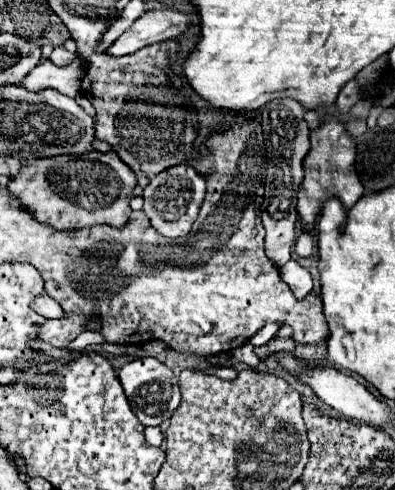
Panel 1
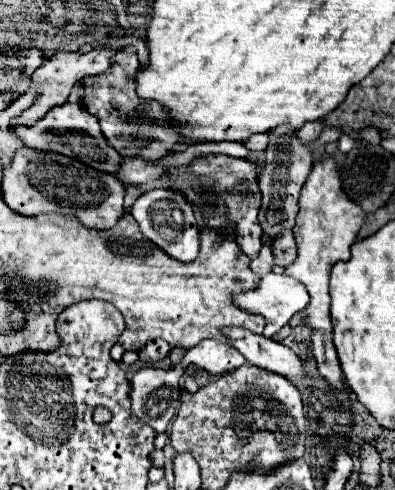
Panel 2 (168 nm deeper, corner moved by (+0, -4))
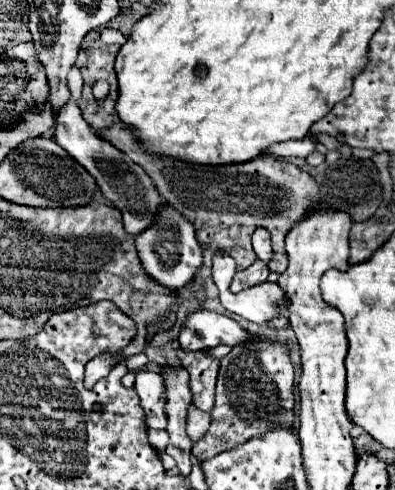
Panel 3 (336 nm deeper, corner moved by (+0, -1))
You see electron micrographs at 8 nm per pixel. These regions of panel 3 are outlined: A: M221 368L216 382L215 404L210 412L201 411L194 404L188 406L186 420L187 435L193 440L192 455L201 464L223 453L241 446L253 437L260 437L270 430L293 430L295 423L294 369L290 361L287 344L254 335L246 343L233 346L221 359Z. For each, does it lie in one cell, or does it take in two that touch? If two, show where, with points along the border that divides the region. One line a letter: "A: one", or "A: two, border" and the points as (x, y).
A: two, border (210, 412), (208, 428), (193, 441)

